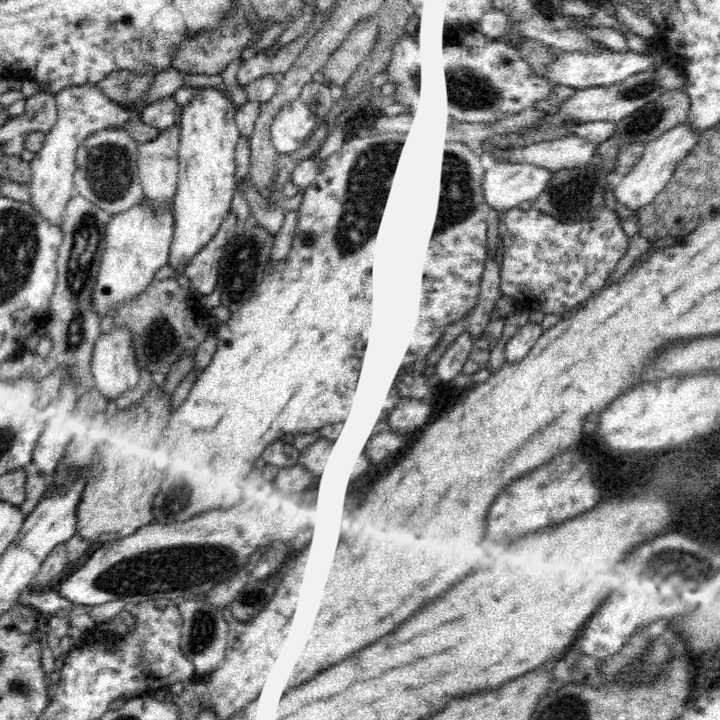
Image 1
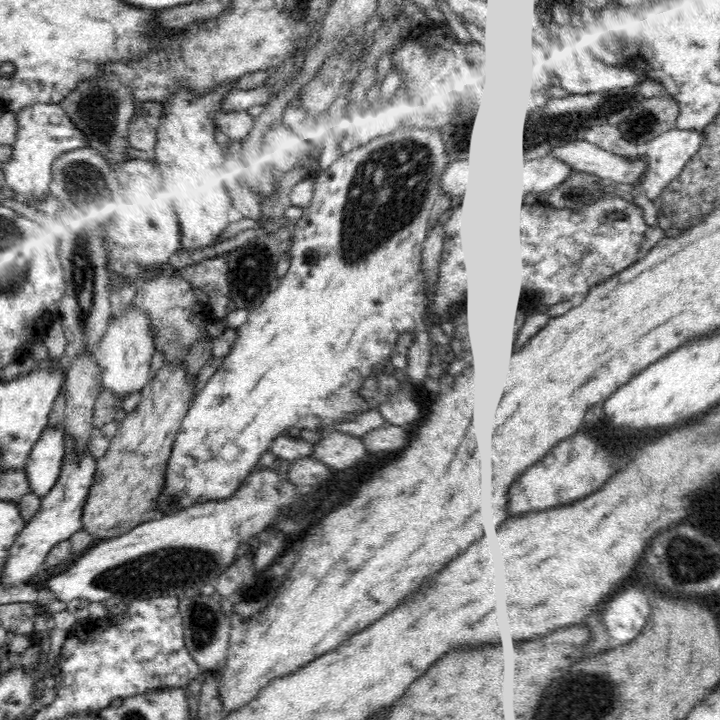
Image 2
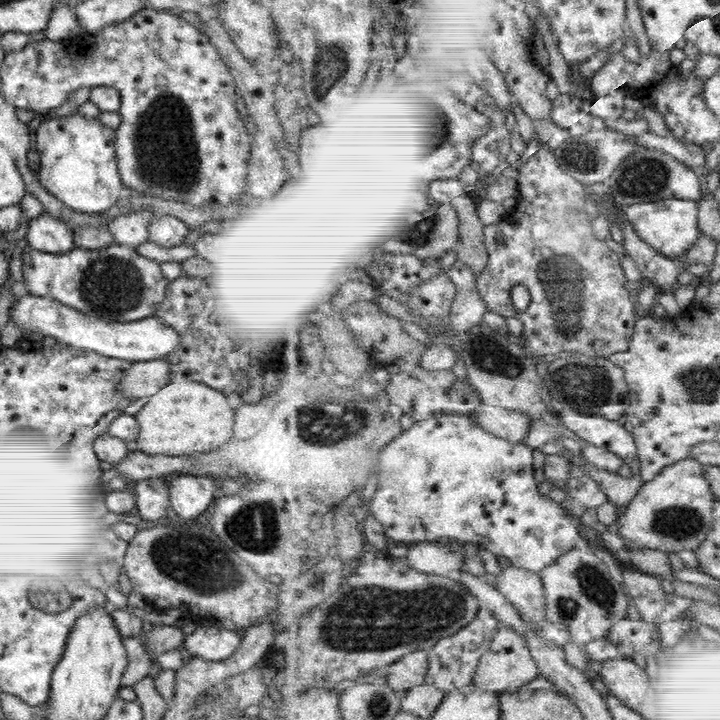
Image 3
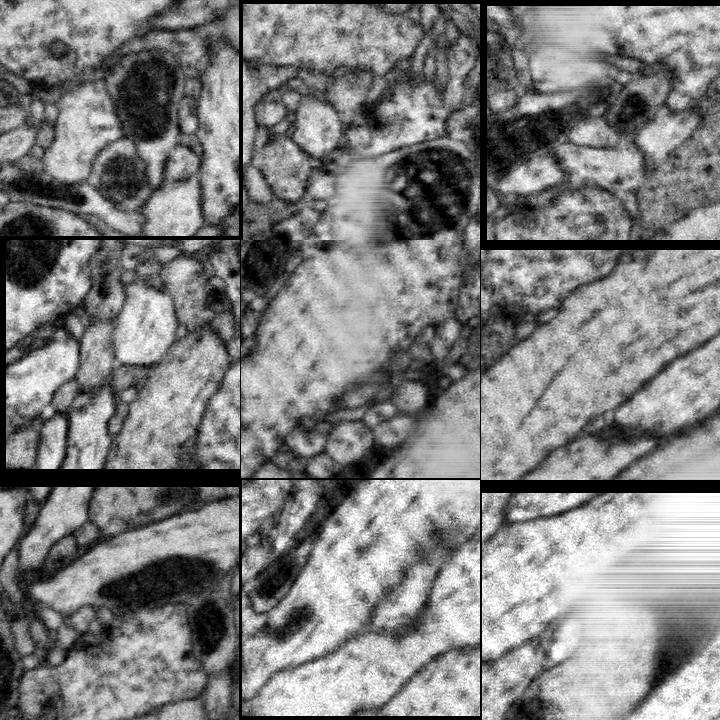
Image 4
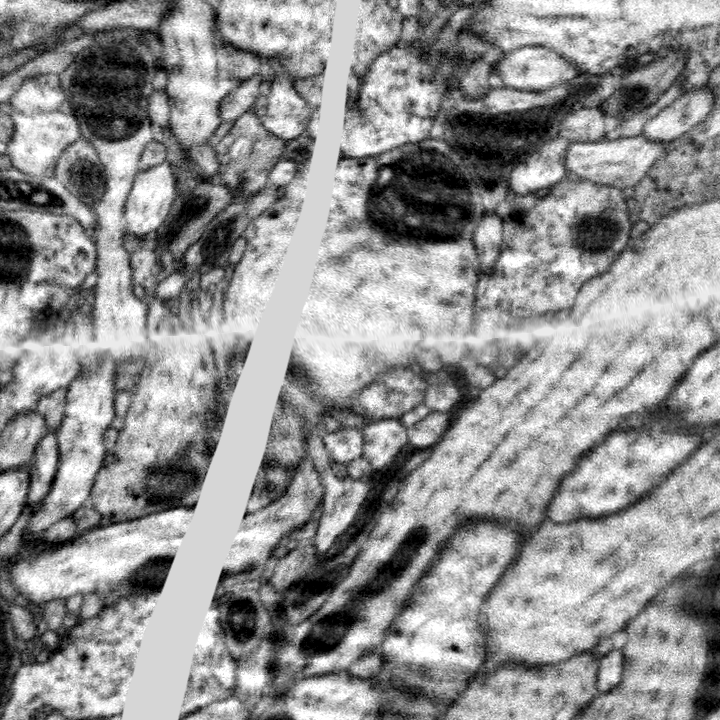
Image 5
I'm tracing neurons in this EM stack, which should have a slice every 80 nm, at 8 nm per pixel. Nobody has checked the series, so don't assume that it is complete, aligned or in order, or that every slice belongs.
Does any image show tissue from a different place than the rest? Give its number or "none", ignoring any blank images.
3

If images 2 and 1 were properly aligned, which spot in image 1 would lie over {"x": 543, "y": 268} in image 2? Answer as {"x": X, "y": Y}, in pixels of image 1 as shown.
{"x": 536, "y": 273}

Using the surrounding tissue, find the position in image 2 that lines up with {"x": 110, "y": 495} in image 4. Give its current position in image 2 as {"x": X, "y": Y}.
{"x": 107, "y": 498}

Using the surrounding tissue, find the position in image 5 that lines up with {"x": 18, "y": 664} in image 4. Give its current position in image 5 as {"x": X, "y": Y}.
{"x": 9, "y": 661}

